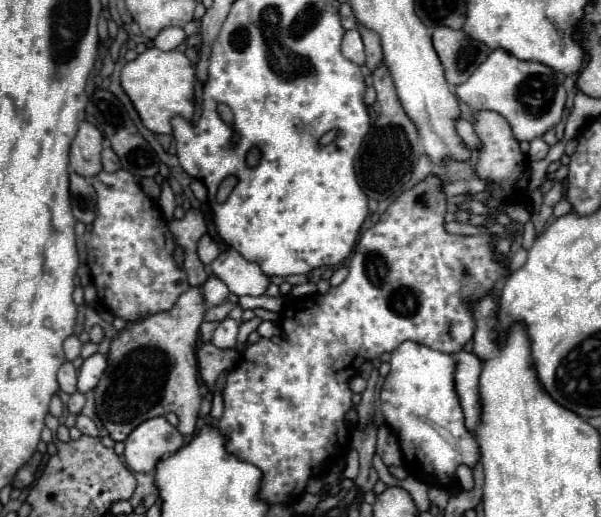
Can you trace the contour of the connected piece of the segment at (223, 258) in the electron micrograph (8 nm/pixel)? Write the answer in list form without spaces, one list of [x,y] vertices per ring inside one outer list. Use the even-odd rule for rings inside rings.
[[[227,249],[211,265],[211,275],[221,279],[235,295],[263,295],[269,287],[269,277],[261,273],[257,263],[245,261],[237,251]]]

